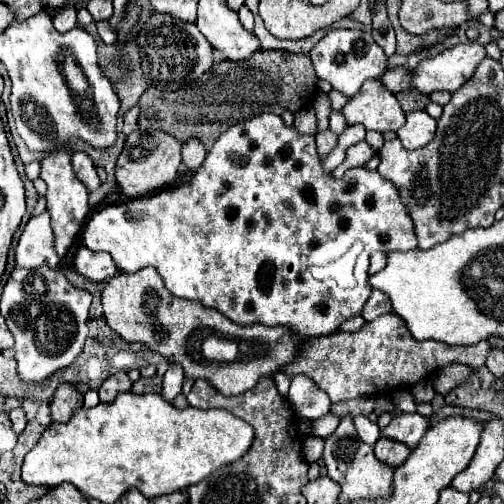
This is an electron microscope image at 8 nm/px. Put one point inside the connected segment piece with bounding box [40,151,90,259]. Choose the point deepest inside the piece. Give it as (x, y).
(67, 198)

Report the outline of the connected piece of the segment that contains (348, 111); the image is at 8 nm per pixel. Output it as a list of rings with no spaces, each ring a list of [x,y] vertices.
[[[376,79],[362,85],[358,95],[346,103],[342,115],[350,125],[364,125],[380,133],[398,131],[404,125],[404,111],[396,95]]]

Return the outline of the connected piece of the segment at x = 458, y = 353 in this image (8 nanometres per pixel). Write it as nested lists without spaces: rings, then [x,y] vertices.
[[[382,315],[376,321],[366,323],[356,333],[336,331],[326,337],[310,339],[296,361],[284,369],[284,373],[304,373],[314,379],[314,383],[328,393],[332,403],[356,397],[368,397],[378,391],[392,391],[398,387],[412,387],[416,381],[424,379],[428,373],[450,365],[462,363],[472,369],[478,369],[486,363],[486,355],[490,345],[480,341],[476,345],[446,345],[440,341],[416,341],[408,327],[404,327],[404,319],[398,315]]]

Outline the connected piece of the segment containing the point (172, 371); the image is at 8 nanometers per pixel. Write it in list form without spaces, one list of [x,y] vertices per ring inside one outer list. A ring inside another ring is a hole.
[[[172,363],[164,375],[164,383],[162,383],[162,397],[166,401],[172,401],[180,389],[182,389],[182,381],[184,381],[184,371],[178,363]]]

